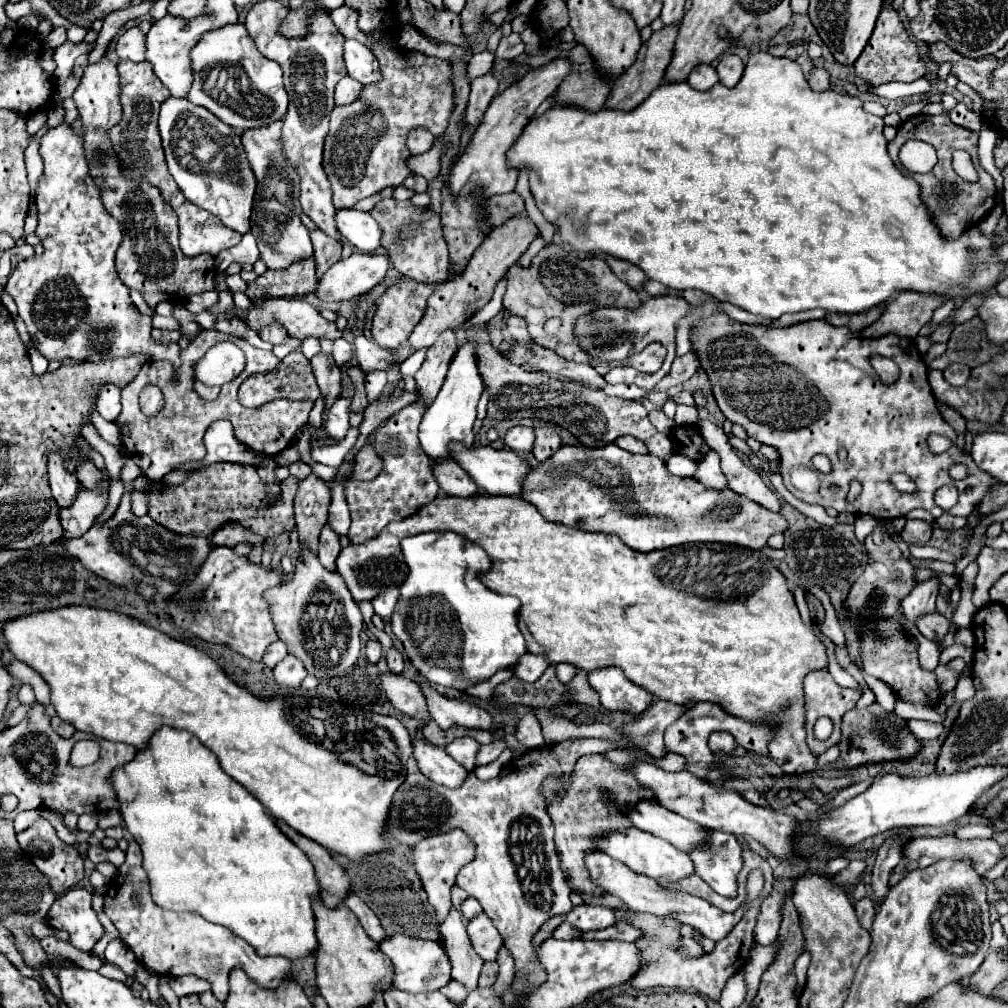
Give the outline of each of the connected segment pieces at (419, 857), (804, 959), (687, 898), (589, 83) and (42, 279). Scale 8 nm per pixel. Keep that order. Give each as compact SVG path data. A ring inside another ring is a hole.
M458 828L452 830L452 832L446 832L446 834L428 836L428 838L420 840L420 844L414 846L414 868L416 868L418 876L422 878L428 900L430 900L430 904L434 906L434 910L438 914L438 922L444 922L444 918L448 916L448 910L452 906L450 890L456 882L456 876L458 876L460 868L474 858L474 852L476 850L474 850L472 840Z
M804 952L798 960L796 960L796 978L798 978L798 986L796 986L796 996L800 994L804 982L806 982L806 970L808 970L808 964L810 964L810 954Z
M592 852L592 854L588 854L586 856L586 866L590 870L590 880L594 884L600 884L608 894L614 894L620 900L624 900L634 912L646 912L646 914L654 914L654 916L670 916L670 918L674 918L674 920L678 920L682 924L688 924L688 926L700 930L706 938L714 940L714 942L718 942L724 936L728 936L728 932L734 928L734 924L740 922L745 909L759 896L760 888L764 884L763 874L760 874L760 870L752 870L746 885L746 904L740 906L734 914L726 914L726 912L722 912L720 908L716 908L714 904L710 904L704 898L698 898L698 896L692 896L692 894L686 894L686 892L680 892L680 890L664 888L656 880L632 872L628 866L612 860L604 852Z
M576 44L572 50L566 52L566 58L572 64L570 74L562 80L556 92L556 104L558 106L576 106L584 108L588 112L602 110L608 94L610 84L602 80L594 72L594 60L590 58L588 50L580 44Z
M60 124L58 128L48 130L40 140L40 156L44 160L44 174L38 180L34 202L38 208L36 236L44 246L44 254L18 262L18 268L14 268L6 284L8 294L18 306L18 316L28 326L36 350L46 360L74 358L84 362L100 362L116 356L144 354L150 360L168 360L174 366L180 366L180 346L176 342L162 344L150 336L152 318L138 312L130 300L128 286L122 284L114 270L114 254L124 234L120 232L120 222L116 222L100 202L100 188L88 174L82 138L72 126Z

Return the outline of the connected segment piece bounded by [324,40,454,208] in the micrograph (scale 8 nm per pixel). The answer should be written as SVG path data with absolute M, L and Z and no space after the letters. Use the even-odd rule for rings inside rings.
M388 40L376 42L374 56L380 62L382 80L378 84L364 86L360 100L348 106L334 108L330 116L330 132L326 136L326 146L324 146L324 170L334 190L336 208L350 208L358 200L374 196L376 192L384 188L400 186L412 174L406 164L406 160L412 156L406 146L406 138L410 130L426 128L432 134L444 134L448 120L452 116L452 110L454 110L454 90L450 84L452 68L448 60L430 58L420 52L408 52L404 56L394 46L390 46Z

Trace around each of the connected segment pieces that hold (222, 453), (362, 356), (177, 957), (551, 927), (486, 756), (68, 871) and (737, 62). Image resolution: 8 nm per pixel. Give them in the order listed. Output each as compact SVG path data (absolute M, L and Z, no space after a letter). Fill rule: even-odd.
M218 420L212 422L206 436L206 458L202 464L214 464L214 462L232 462L232 464L242 464L242 466L254 466L258 468L262 464L262 456L248 450L246 446L240 446L238 440L234 440L232 424L228 420Z
M364 334L354 338L354 346L356 346L356 358L360 362L360 368L366 374L374 370L388 370L388 366L400 364L414 352L410 342L404 342L396 352L390 352L386 348L380 348L376 342L368 340Z
M130 840L126 862L118 868L118 874L110 882L104 896L104 912L118 928L122 942L150 972L160 976L196 974L212 984L212 992L220 1002L226 1002L228 974L232 968L242 968L252 982L260 984L260 988L278 988L284 978L292 978L294 970L290 960L278 956L260 958L248 942L240 940L220 924L212 924L196 914L174 914L158 908L150 898L150 884L142 868L142 854L136 840Z
M554 916L554 918L550 918L550 920L548 920L548 922L546 922L546 924L544 924L540 930L538 930L538 934L534 936L534 940L532 940L534 948L538 948L538 946L540 946L544 940L548 940L548 938L552 936L552 932L558 928L558 924L560 924L562 920L564 920L562 916Z
M494 740L492 744L482 746L482 748L480 748L480 752L476 754L476 766L484 766L484 764L494 762L494 760L502 754L502 750L504 750L504 748L506 748L506 744L504 744L502 740Z
M44 818L36 820L36 824L32 824L28 830L18 834L18 842L20 842L22 850L32 858L36 868L40 872L44 872L44 876L50 878L52 892L64 894L66 890L70 890L72 886L76 886L84 878L84 860L80 858L78 850L74 846L62 842L56 836L56 830L52 828L52 824L48 820L44 820Z
M726 54L726 56L720 60L720 64L716 66L716 70L718 70L720 82L722 82L724 86L728 86L728 88L734 88L734 86L740 82L742 74L744 74L744 64L742 64L742 60L740 60L738 56Z

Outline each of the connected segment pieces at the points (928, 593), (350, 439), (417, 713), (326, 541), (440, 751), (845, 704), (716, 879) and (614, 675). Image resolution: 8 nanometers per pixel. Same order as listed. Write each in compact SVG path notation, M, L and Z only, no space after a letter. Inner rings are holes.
M932 576L920 584L916 584L916 588L902 600L902 608L906 618L910 618L912 622L918 620L918 616L930 612L936 604L936 596L938 596L938 576Z
M359 426L350 427L345 439L333 446L317 447L312 449L310 455L316 462L326 466L339 468L344 461L346 454L356 443L359 434Z
M380 672L380 682L384 686L386 698L396 710L422 722L430 718L426 710L426 698L414 680L406 676L396 676L392 672Z
M326 524L322 528L320 534L320 546L318 546L318 560L324 568L328 568L330 572L336 572L336 556L340 554L340 536L336 532L330 530L330 526Z
M414 740L412 744L418 768L424 776L446 788L460 788L460 784L464 784L468 770L452 760L452 756L444 752L444 748L428 744L426 740Z
M828 670L810 672L804 680L804 694L806 694L806 732L808 732L808 746L814 754L826 752L840 740L840 722L842 716L852 710L860 698L858 688L842 688L834 682ZM820 716L826 716L834 722L834 732L828 740L814 738L814 724Z
M714 832L712 844L690 852L696 874L710 884L714 892L726 898L736 898L738 872L742 870L742 844L734 834Z
M618 668L594 670L588 674L588 682L600 694L602 706L614 712L628 712L638 716L654 702L650 692L626 680Z

